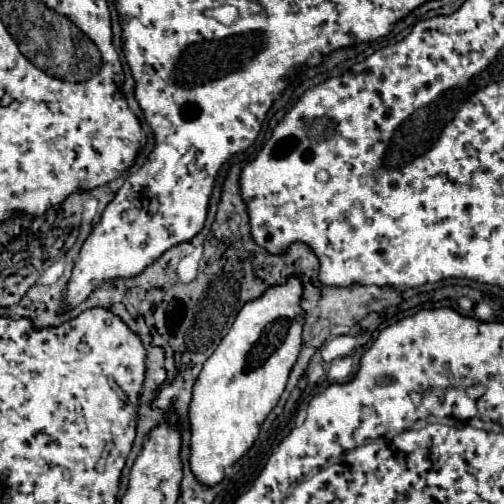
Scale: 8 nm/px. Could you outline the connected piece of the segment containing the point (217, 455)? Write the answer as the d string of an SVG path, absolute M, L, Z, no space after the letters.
M289 279L289 283L281 287L269 287L265 295L247 303L239 311L229 333L221 339L215 353L205 361L193 385L193 397L187 411L189 429L191 429L189 463L191 463L191 471L195 479L201 485L213 487L223 481L225 469L235 465L253 447L259 435L261 423L277 405L285 389L289 371L295 365L299 349L301 349L301 331L303 331L305 311L301 311L299 303L301 303L301 283L297 283L297 279Z

